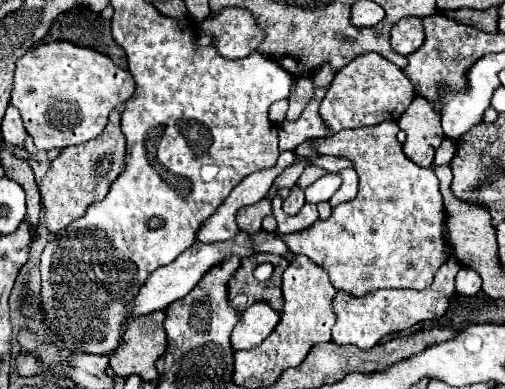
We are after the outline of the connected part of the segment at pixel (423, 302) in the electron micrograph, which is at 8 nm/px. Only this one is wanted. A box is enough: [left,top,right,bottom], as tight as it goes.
[332,257,460,349]

